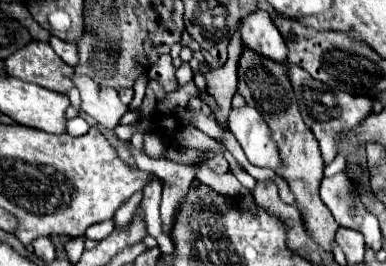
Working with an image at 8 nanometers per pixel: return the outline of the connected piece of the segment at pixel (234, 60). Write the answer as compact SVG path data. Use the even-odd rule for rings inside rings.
M234 32L234 38L230 38L226 64L204 74L206 92L210 96L214 96L216 104L218 104L216 120L220 124L226 124L228 114L230 114L230 106L232 106L230 102L232 102L232 96L236 92L236 84L238 84L238 58L240 58L240 54L242 54L242 38L240 38L240 32Z

